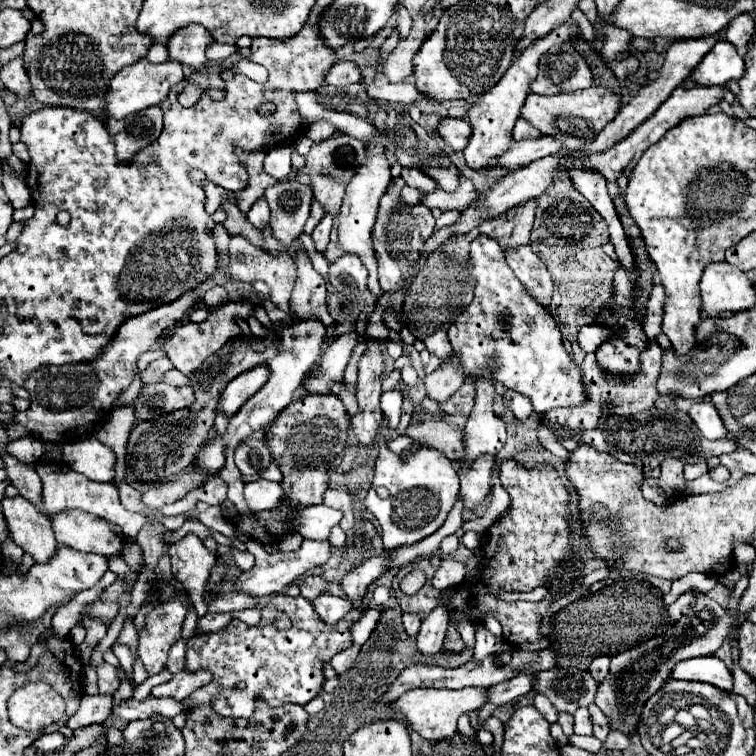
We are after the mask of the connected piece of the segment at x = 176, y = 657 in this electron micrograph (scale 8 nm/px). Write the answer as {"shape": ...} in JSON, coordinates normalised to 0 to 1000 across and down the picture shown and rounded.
{"shape":[[[237,845],[237,853],[231,853],[226,861],[224,861],[224,874],[221,874],[221,888],[226,890],[234,890],[234,888],[242,888],[245,885],[245,848]]]}

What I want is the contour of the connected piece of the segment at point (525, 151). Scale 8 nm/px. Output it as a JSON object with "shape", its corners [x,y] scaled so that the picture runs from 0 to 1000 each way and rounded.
{"shape":[[[716,179],[713,184],[697,184],[697,187],[679,187],[676,197],[657,210],[657,218],[676,226],[694,221],[716,208],[734,205],[742,197],[745,197],[742,189],[737,189],[737,184],[731,184],[729,179]]]}

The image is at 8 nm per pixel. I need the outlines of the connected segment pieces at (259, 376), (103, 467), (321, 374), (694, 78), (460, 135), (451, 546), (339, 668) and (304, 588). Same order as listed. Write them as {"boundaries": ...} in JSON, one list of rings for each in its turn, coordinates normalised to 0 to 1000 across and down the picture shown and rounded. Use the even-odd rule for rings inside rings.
{"boundaries":[[[[343,483],[343,485],[335,485],[332,491],[319,493],[292,520],[290,533],[287,533],[287,546],[295,546],[300,552],[306,552],[308,546],[313,546],[321,538],[321,533],[329,525],[335,525],[351,509],[353,499],[356,499],[353,483]]],[[[107,581],[83,591],[83,610],[115,628],[122,636],[149,636],[152,634],[152,597],[136,589],[131,581]]],[[[470,438],[456,440],[440,451],[433,454],[433,462],[427,467],[427,478],[425,485],[417,488],[417,496],[406,499],[401,504],[401,512],[409,520],[438,520],[435,512],[440,507],[451,507],[454,504],[454,491],[464,475],[464,464],[467,459],[480,451],[480,446],[475,446]]],[[[951,54],[914,94],[909,107],[940,115],[940,112],[959,112],[970,104],[975,107],[983,102],[983,97],[985,97],[985,83],[978,75],[975,65],[962,54]]],[[[591,155],[581,163],[581,179],[583,184],[599,197],[599,200],[612,200],[615,197],[615,189],[620,189],[620,179],[623,179],[623,168],[618,160],[612,157],[599,157],[599,155]]],[[[602,706],[593,708],[583,716],[583,724],[581,724],[581,729],[586,731],[586,734],[597,734],[607,721],[607,712]]],[[[464,853],[462,858],[456,858],[456,861],[446,864],[446,866],[438,872],[438,882],[446,888],[446,893],[456,890],[456,888],[464,882],[464,877],[472,872],[475,861],[478,861],[478,856],[475,856],[475,853]]],[[[403,763],[398,771],[396,771],[396,779],[398,779],[398,787],[403,792],[417,792],[419,787],[430,784],[433,782],[433,769],[427,763]]]]}

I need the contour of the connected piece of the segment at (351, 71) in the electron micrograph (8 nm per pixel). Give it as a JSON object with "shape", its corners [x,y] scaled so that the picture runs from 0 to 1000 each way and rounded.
{"shape":[[[446,81],[435,99],[433,99],[433,112],[464,112],[464,110],[472,110],[478,107],[475,102],[475,89],[472,83],[467,81]]]}

